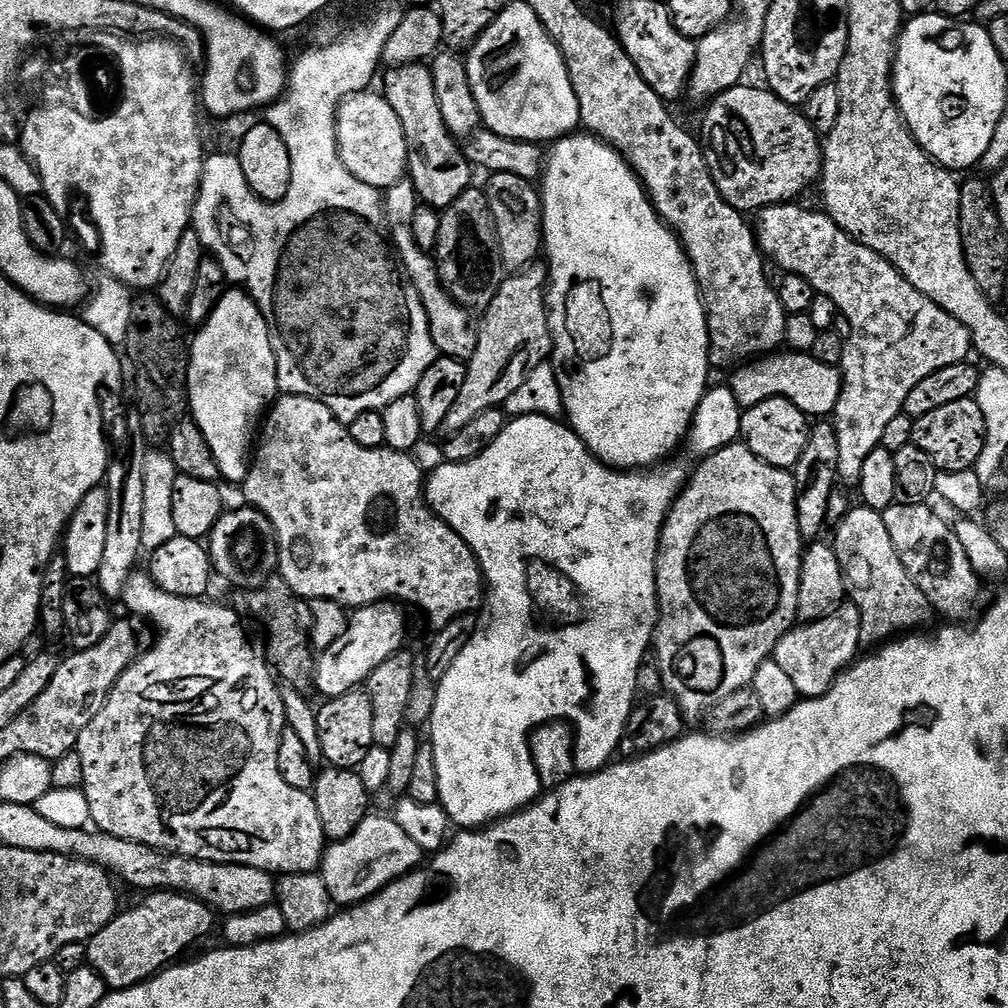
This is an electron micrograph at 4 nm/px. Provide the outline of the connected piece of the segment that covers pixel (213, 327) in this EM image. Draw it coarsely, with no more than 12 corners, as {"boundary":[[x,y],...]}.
{"boundary":[[225,291],[188,357],[190,418],[248,477],[278,396],[274,332]]}

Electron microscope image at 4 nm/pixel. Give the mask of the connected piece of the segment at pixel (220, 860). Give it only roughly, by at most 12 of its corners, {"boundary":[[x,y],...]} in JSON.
{"boundary":[[134,574],[161,640],[82,730],[91,823],[316,872],[277,677],[235,607]]}

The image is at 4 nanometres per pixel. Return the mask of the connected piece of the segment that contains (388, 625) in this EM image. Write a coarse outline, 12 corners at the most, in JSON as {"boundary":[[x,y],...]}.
{"boundary":[[381,602],[351,613],[316,656],[321,697],[361,687],[405,647],[404,616]]}

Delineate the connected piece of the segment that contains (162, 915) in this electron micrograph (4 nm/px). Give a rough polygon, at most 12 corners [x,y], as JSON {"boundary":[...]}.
{"boundary":[[154,892],[87,941],[87,967],[132,988],[212,932],[212,909]]}

